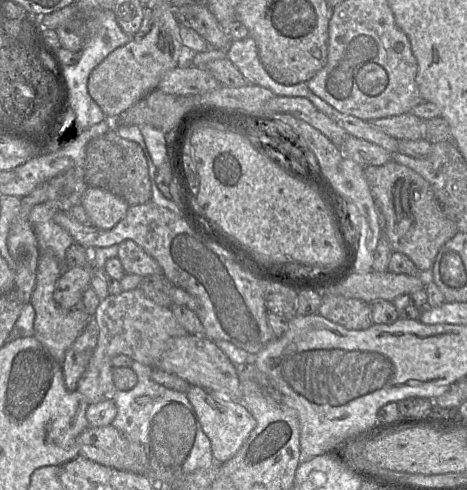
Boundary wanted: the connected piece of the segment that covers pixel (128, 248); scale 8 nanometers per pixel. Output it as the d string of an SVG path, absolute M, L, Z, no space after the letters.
M124 240L118 245L118 259L125 274L148 276L163 274L159 263L132 240Z

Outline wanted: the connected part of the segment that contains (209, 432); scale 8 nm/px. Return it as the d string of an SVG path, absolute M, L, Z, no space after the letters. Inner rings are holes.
M190 386L186 392L189 402L197 414L203 432L209 438L215 462L229 461L243 446L256 426L256 421L243 403L232 402L212 391Z

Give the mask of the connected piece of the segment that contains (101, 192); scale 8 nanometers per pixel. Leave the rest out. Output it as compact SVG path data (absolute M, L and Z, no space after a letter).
M88 187L80 198L93 226L109 230L124 218L128 203L113 193L98 187Z

